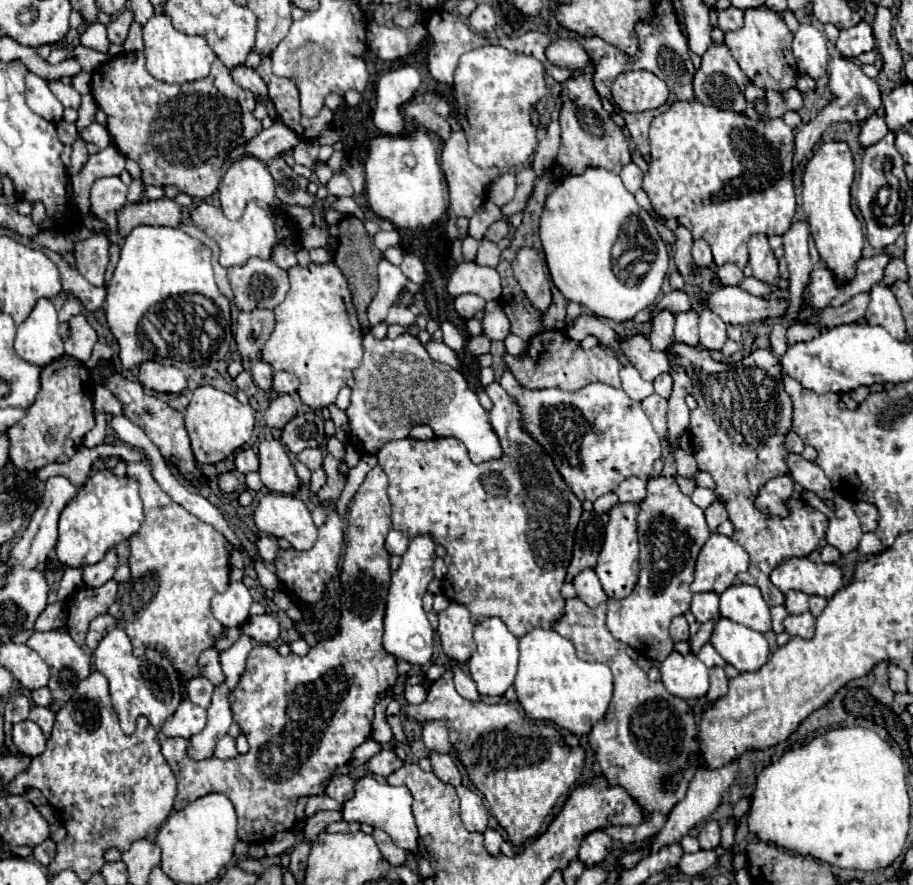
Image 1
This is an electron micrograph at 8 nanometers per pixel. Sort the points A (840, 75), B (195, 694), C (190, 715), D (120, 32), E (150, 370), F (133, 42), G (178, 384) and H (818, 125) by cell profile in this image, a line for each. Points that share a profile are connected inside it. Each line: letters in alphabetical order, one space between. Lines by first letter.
A H
B
C
D
E G
F

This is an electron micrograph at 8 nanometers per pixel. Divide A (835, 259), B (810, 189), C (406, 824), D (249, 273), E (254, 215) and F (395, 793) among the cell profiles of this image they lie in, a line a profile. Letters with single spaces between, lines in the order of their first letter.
A B
C F
D
E

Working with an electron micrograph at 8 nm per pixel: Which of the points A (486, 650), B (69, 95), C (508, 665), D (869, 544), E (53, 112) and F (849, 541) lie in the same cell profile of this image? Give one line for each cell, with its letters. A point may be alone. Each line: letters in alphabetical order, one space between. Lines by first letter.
A C
B
D
E
F

